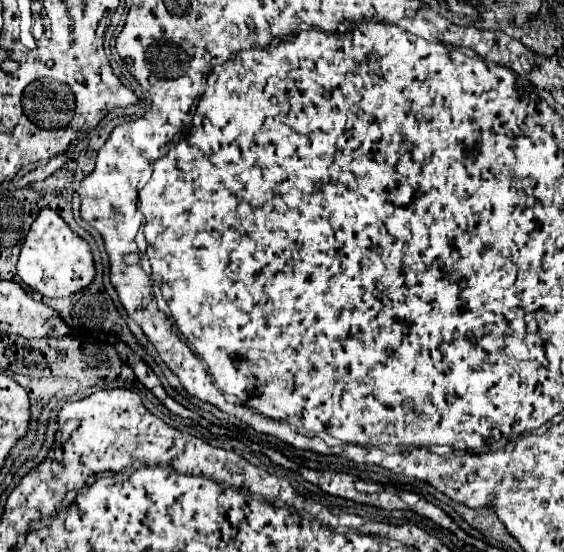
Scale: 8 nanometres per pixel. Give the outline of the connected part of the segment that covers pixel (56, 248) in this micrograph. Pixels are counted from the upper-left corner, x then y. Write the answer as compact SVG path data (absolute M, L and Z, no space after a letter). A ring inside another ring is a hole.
M42 208L36 220L32 222L30 232L26 234L24 244L20 248L18 270L20 270L22 282L30 290L40 292L49 298L68 297L76 290L88 286L96 276L90 246L80 236L76 236L68 228L68 224L50 208ZM47 282L52 282L54 287Z

